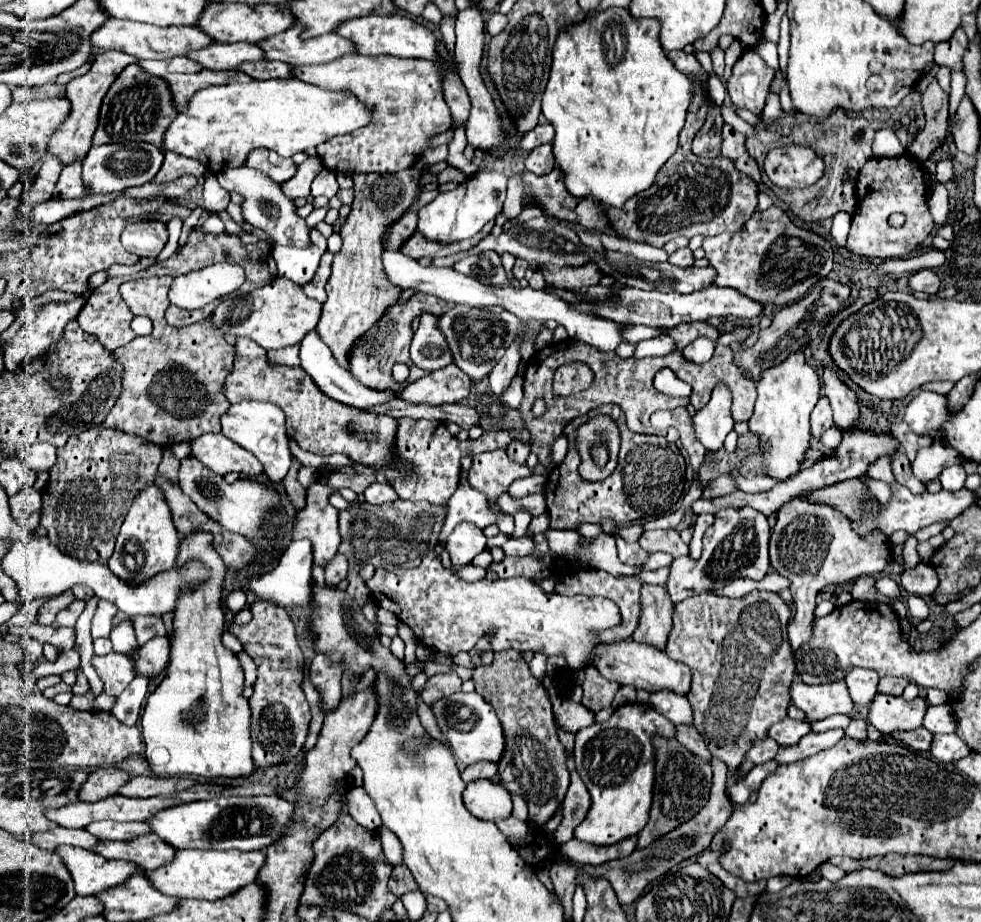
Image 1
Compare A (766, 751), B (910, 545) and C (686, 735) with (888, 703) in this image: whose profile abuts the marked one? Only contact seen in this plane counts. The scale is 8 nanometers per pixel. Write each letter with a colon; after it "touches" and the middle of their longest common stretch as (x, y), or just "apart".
A: apart
B: apart
C: apart

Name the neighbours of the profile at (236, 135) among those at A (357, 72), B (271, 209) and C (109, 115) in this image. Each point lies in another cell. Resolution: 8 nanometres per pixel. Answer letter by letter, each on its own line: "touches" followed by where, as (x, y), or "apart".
A: touches (344, 91)
B: touches (229, 167)
C: touches (167, 129)

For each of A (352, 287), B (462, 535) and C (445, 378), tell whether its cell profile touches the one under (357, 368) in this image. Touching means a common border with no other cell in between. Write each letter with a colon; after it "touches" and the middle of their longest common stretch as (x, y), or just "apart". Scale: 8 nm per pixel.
A: touches (365, 333)
B: apart
C: touches (412, 381)

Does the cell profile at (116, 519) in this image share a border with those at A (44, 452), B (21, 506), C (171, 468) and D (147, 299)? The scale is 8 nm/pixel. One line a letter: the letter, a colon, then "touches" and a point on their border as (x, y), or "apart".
A: touches (55, 461)
B: touches (41, 501)
C: touches (161, 460)
D: touches (133, 434)

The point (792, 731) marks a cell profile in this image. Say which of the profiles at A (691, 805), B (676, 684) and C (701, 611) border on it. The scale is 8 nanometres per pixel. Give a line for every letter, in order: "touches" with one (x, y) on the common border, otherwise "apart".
A: apart
B: apart
C: touches (774, 724)

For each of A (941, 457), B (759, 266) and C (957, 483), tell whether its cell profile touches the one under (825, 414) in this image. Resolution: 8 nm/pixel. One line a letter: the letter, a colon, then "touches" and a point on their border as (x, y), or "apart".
A: apart
B: apart
C: apart

